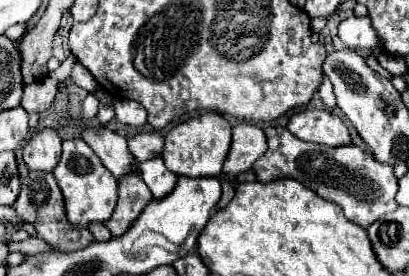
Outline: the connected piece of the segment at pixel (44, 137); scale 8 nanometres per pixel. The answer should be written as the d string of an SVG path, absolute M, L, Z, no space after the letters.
M45 128L35 134L23 148L23 162L27 170L39 172L53 172L61 156L61 140L57 138L55 130Z

